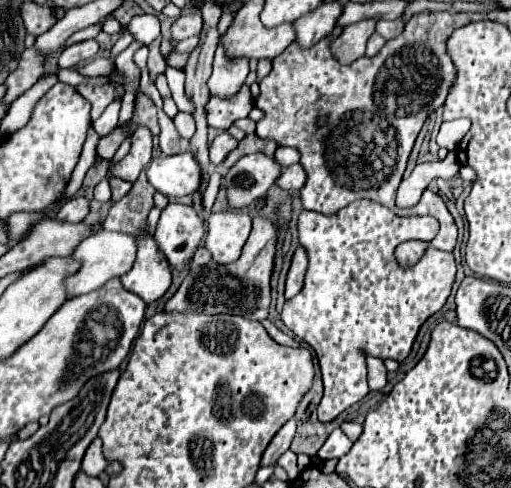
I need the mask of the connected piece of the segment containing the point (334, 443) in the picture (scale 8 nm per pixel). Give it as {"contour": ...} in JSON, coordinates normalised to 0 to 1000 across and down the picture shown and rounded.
{"contour":[[[658,877],[658,881],[642,893],[642,902],[634,906],[634,914],[622,922],[622,939],[626,939],[630,947],[638,947],[638,943],[646,943],[646,939],[665,939],[665,934],[673,934],[685,918],[689,918],[689,902],[685,902],[665,877]]]}

